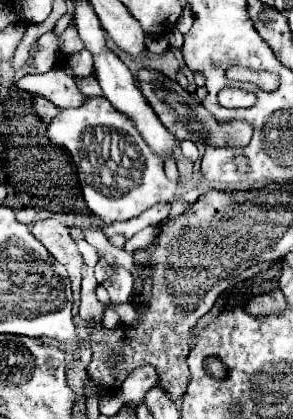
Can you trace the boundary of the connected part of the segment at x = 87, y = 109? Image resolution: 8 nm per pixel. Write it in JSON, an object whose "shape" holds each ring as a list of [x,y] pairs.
{"shape":[[[88,96],[78,108],[60,110],[46,126],[46,136],[74,156],[86,206],[106,222],[134,218],[158,202],[172,202],[176,196],[176,184],[164,174],[164,160],[146,146],[136,128],[106,98]]]}

